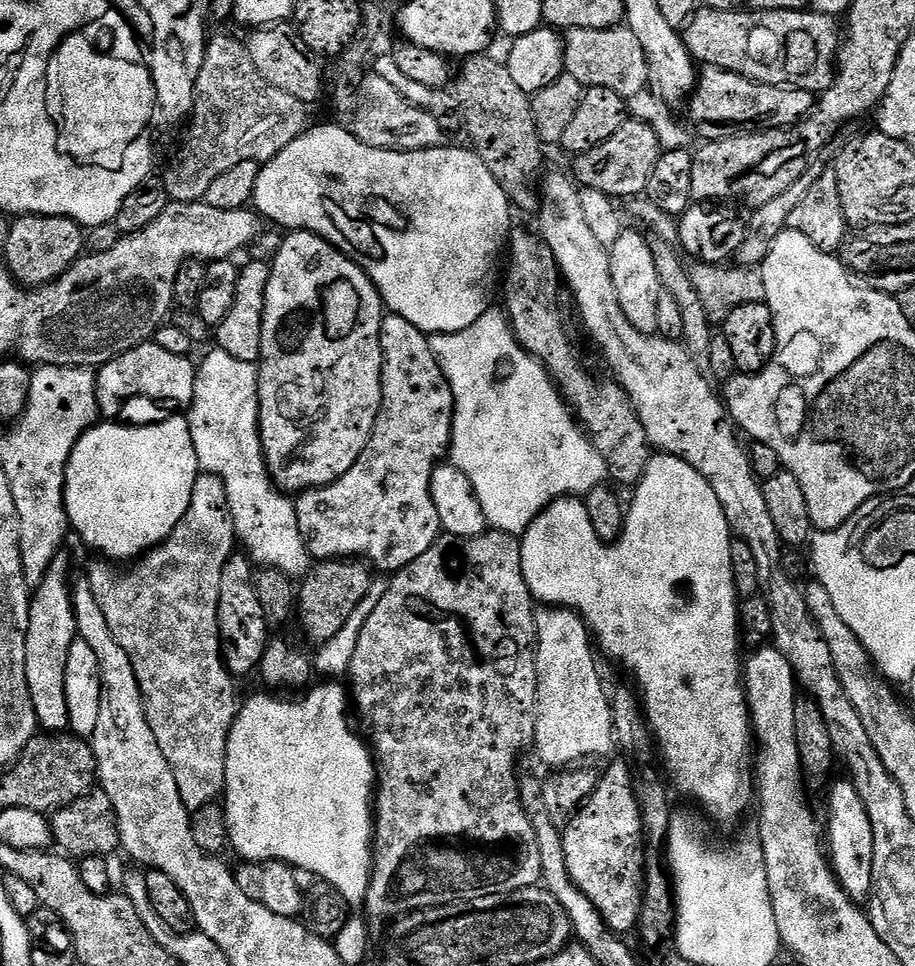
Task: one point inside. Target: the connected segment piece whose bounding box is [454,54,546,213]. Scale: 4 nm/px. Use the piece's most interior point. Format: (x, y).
(499, 118)

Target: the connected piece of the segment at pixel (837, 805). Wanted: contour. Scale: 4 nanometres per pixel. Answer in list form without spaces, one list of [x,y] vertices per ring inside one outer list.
[[[844,782],[844,784],[831,785],[832,793],[828,796],[828,836],[826,832],[826,852],[830,857],[830,863],[832,870],[834,871],[841,886],[848,892],[850,899],[857,902],[864,902],[872,895],[872,827],[870,826],[870,818],[866,814],[866,806],[862,806],[862,798],[858,796],[858,790],[850,782]]]

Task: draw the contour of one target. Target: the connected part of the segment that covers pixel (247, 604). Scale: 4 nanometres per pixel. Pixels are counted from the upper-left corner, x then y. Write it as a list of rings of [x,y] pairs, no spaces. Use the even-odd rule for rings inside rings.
[[[233,554],[226,562],[226,570],[222,570],[222,590],[218,598],[220,643],[225,665],[236,678],[248,676],[251,672],[253,675],[259,669],[270,641],[267,624],[270,616],[259,601],[253,577],[254,565],[244,554]]]

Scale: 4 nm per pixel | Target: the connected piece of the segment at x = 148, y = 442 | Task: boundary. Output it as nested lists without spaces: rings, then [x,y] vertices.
[[[183,415],[172,416],[161,424],[144,424],[141,428],[127,428],[121,422],[100,422],[85,432],[82,439],[74,446],[74,450],[68,459],[66,474],[64,475],[64,503],[68,509],[68,522],[73,533],[77,532],[90,547],[101,557],[112,562],[120,560],[135,561],[144,555],[145,552],[153,549],[158,544],[164,543],[168,536],[182,522],[186,510],[192,501],[196,477],[201,475],[202,469],[198,462],[198,454],[194,450],[194,438],[190,434],[190,426]]]

